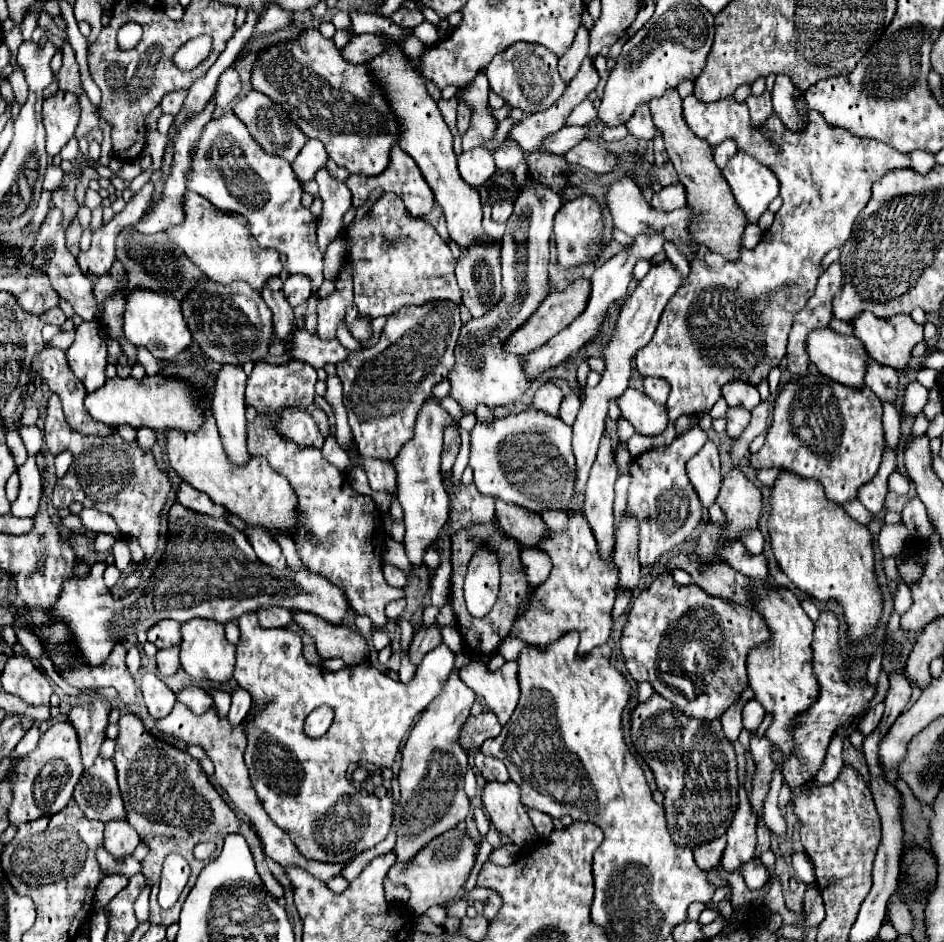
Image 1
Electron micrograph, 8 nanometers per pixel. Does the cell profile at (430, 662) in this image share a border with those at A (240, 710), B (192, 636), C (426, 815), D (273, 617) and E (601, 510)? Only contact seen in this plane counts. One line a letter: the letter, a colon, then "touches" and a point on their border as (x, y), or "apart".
A: touches (250, 696)
B: touches (235, 660)
C: touches (436, 696)
D: touches (263, 627)
E: apart

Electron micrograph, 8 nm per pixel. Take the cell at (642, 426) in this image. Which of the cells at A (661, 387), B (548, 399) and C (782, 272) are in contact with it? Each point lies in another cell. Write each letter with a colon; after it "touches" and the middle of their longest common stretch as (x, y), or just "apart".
A: touches (652, 399)
B: apart
C: touches (662, 430)

